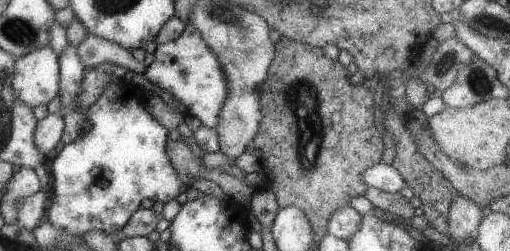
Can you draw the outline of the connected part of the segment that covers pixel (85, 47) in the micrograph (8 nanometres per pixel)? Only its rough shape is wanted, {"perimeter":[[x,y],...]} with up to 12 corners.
{"perimeter":[[88,34],[76,46],[84,67],[113,63],[147,69],[126,48]]}

